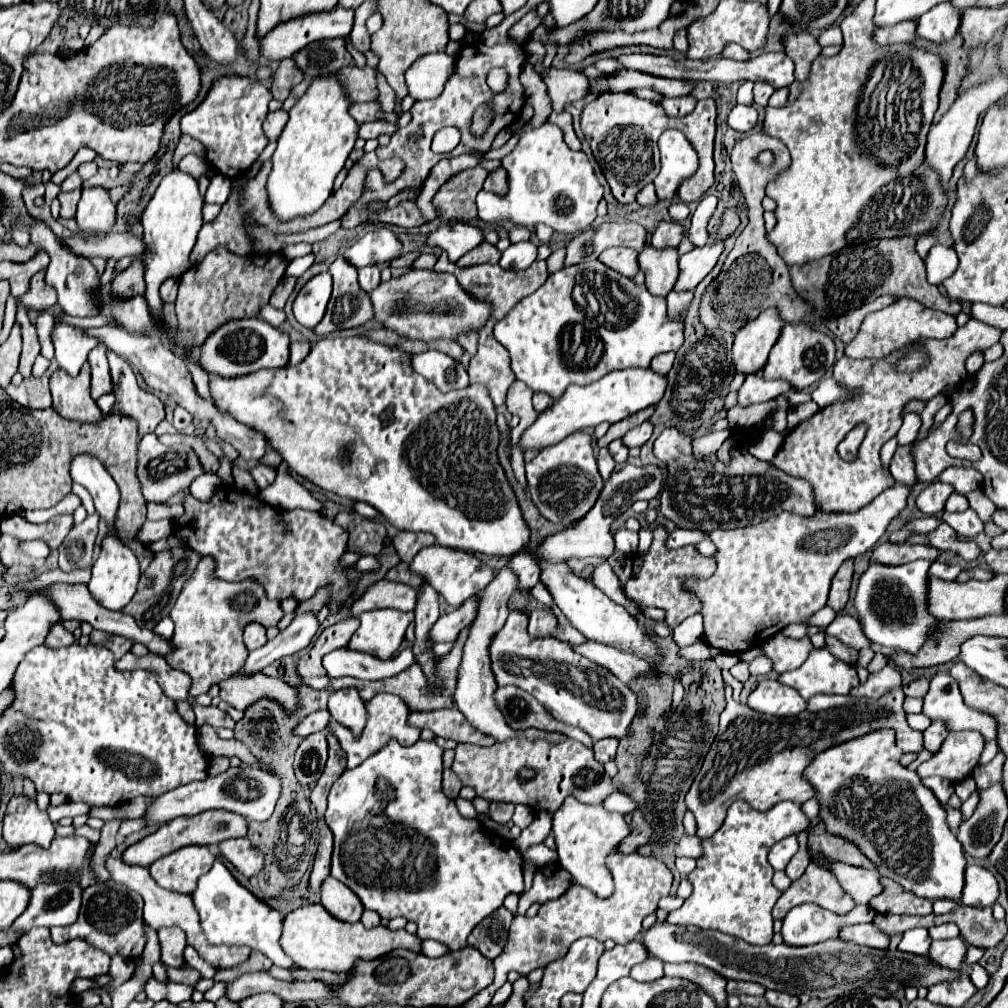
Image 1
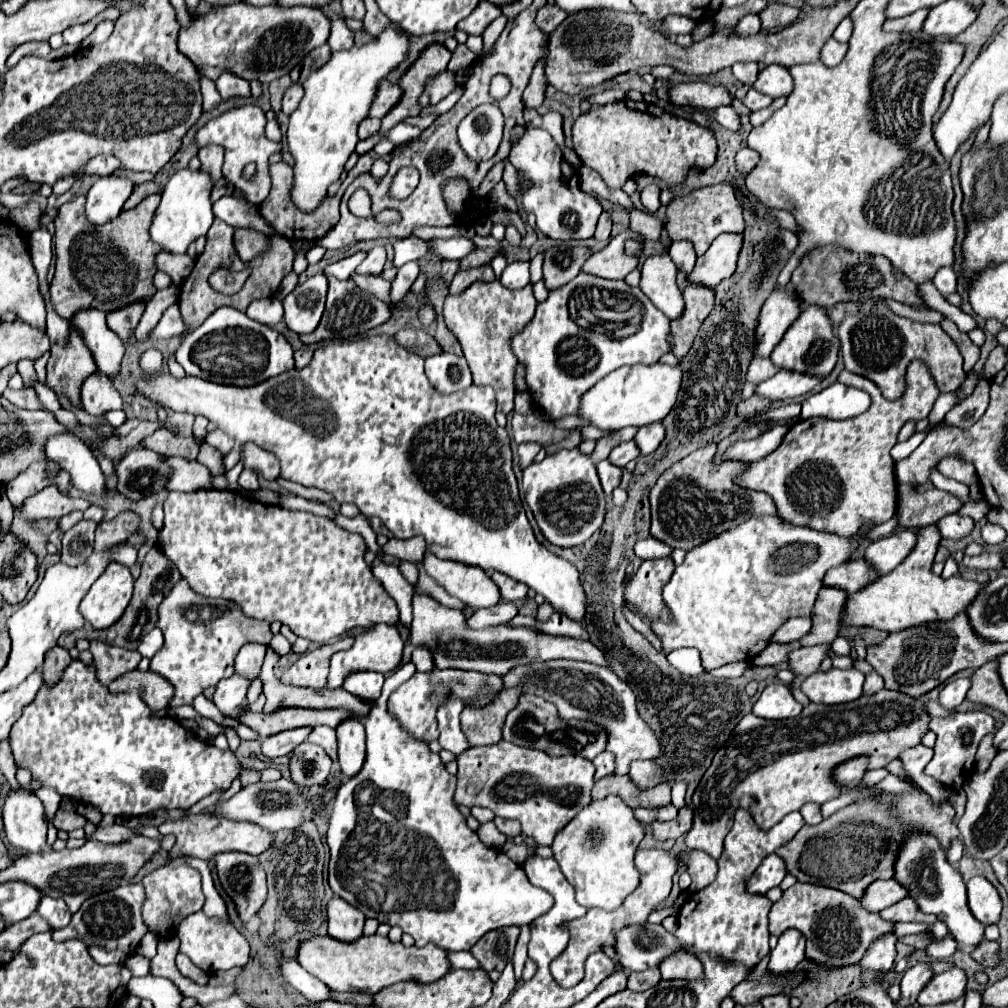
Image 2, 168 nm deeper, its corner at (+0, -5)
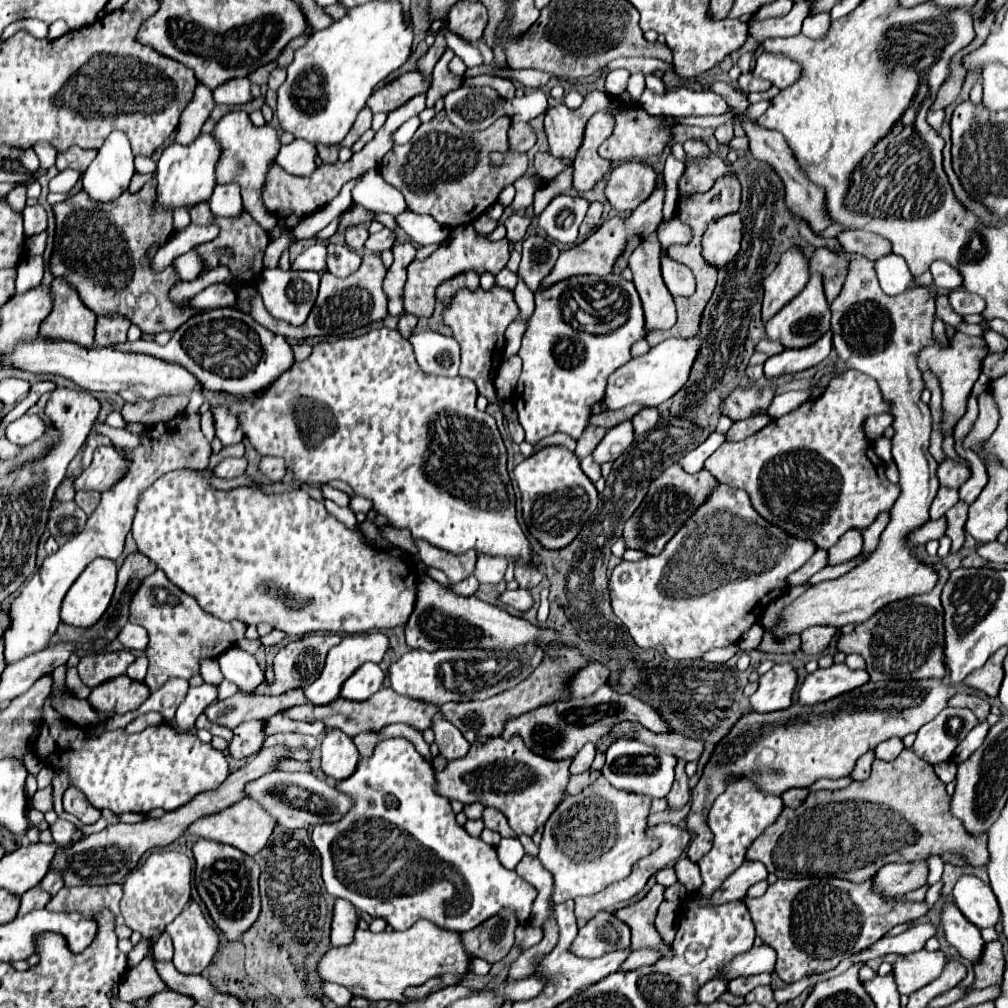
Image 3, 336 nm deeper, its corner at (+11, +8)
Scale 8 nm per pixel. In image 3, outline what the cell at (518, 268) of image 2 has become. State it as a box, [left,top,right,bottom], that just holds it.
[495,269,517,291]

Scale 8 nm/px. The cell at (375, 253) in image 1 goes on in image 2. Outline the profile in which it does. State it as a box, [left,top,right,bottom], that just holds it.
[324,252,368,280]

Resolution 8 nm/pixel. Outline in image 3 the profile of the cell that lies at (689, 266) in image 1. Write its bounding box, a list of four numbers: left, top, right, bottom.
[703,213,743,267]

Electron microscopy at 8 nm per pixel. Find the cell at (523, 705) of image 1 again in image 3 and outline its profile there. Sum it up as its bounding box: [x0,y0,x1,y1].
[503,685,669,759]

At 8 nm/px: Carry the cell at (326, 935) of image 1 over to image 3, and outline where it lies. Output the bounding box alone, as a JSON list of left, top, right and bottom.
[319,921,473,1003]

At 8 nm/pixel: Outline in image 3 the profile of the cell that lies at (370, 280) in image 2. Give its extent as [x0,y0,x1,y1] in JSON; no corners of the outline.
[327,243,361,277]

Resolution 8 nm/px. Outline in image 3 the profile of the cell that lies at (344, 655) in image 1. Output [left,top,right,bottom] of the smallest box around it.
[341,663,385,701]

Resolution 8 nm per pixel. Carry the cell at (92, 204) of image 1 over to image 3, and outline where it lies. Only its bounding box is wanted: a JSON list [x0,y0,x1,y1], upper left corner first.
[83,131,135,201]

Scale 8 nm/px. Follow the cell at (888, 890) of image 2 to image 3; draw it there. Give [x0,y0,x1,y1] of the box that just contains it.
[873,861,927,895]

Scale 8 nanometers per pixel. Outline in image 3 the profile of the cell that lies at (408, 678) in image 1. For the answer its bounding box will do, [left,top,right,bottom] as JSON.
[205,689,307,729]

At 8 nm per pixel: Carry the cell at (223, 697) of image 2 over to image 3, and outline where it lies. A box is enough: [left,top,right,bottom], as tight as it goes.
[177,685,217,729]

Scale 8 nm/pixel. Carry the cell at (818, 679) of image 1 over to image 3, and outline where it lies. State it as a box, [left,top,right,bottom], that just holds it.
[797,663,869,705]

